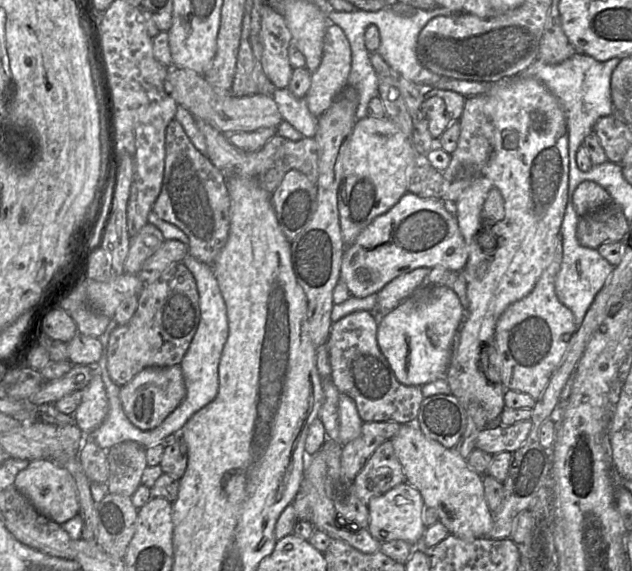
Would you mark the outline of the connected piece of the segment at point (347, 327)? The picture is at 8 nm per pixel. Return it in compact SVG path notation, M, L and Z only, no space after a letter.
M357 311L332 324L326 342L330 378L340 394L353 399L363 423L414 424L424 396L420 386L403 385L396 379L377 343L378 317L371 311Z

